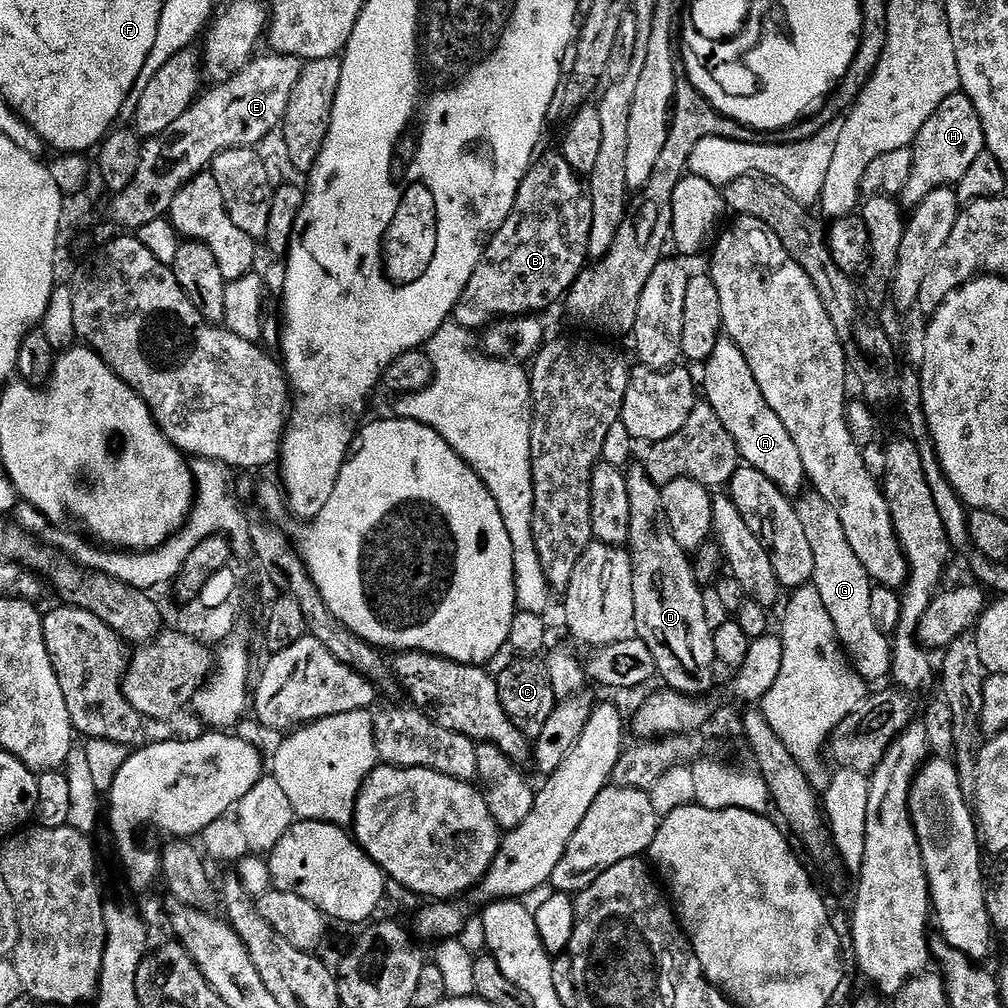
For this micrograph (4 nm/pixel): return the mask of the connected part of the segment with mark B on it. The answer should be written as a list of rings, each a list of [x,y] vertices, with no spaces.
[[[512,208],[504,225],[488,241],[480,264],[460,295],[455,323],[469,330],[483,329],[501,318],[540,314],[556,299],[557,303],[567,296],[573,282],[585,271],[585,249],[591,229],[592,225],[584,220],[584,212],[576,212],[572,224],[564,224],[560,212],[536,216],[532,208]]]

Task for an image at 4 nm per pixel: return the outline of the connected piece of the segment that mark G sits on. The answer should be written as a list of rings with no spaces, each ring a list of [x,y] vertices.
[[[815,494],[803,496],[795,501],[796,513],[798,518],[802,518],[806,538],[810,538],[810,546],[814,550],[812,580],[818,594],[822,594],[822,606],[826,606],[834,622],[836,638],[861,678],[875,682],[883,676],[887,677],[892,670],[892,645],[884,629],[874,622],[874,614],[870,614],[870,594],[874,581],[866,574],[862,562],[858,562],[858,554],[850,550],[846,530],[842,530],[842,522],[838,522],[834,506],[830,506],[826,498]]]

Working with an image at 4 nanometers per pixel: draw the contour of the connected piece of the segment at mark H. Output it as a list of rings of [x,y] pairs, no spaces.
[[[958,91],[942,102],[942,106],[925,122],[916,136],[912,148],[912,180],[921,180],[928,188],[945,187],[946,182],[957,182],[963,178],[974,160],[986,150],[982,122],[974,102]]]

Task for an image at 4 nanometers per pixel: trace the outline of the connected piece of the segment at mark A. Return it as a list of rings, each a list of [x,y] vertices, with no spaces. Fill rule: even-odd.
[[[735,346],[729,347],[729,349],[729,352],[714,353],[712,361],[708,364],[708,373],[704,376],[704,384],[702,380],[703,395],[704,392],[708,395],[705,396],[706,402],[721,419],[722,426],[730,440],[732,436],[731,443],[739,452],[739,459],[747,467],[756,468],[762,474],[766,474],[766,478],[770,478],[770,482],[777,484],[785,494],[793,494],[792,492],[796,491],[799,493],[801,491],[799,488],[805,487],[806,477],[802,458],[798,455],[798,446],[794,446],[794,438],[790,438],[786,426],[782,426],[782,418],[778,418],[778,414],[774,414],[774,410],[770,410],[770,406],[766,402],[766,398],[762,394],[762,390],[758,386],[744,355]]]

